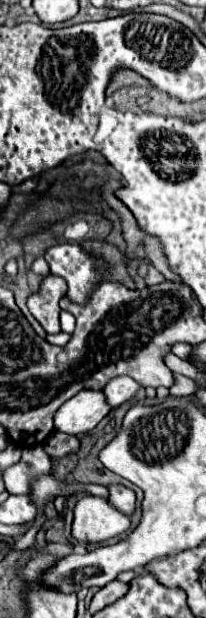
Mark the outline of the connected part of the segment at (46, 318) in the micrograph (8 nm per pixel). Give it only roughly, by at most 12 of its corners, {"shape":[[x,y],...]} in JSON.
{"shape":[[44,278],[28,298],[32,316],[48,334],[60,332],[66,280]]}

